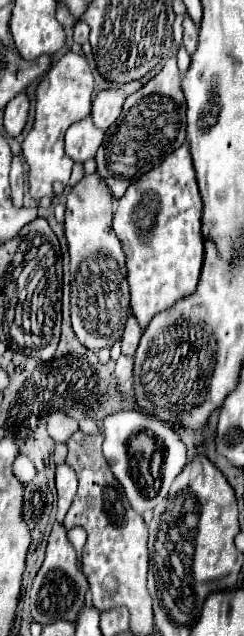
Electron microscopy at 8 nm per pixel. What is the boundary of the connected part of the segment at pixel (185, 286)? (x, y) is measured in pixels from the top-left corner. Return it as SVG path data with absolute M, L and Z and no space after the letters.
M181 145L161 165L129 185L119 199L113 229L123 243L123 251L127 251L131 313L141 327L147 327L155 313L171 307L177 299L191 295L199 281L203 263L201 195L188 145Z

